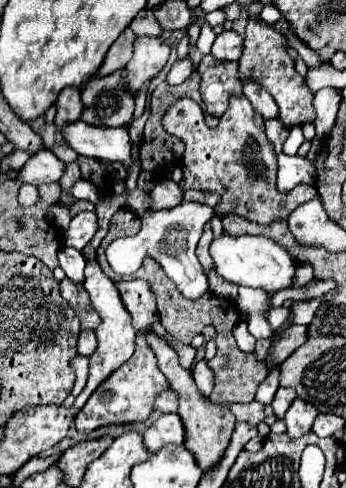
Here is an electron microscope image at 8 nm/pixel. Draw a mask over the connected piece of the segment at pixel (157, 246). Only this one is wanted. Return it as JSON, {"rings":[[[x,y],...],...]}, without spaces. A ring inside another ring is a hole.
{"rings":[[[182,202],[174,210],[156,210],[148,212],[142,218],[142,228],[132,238],[118,238],[114,240],[106,250],[106,258],[110,268],[120,276],[132,276],[142,266],[142,260],[146,256],[156,258],[156,262],[164,268],[166,276],[172,278],[172,282],[184,292],[184,296],[196,300],[208,290],[208,278],[204,274],[202,264],[196,258],[196,244],[202,236],[202,228],[208,220],[216,216],[216,210],[208,204],[200,202]]]}

